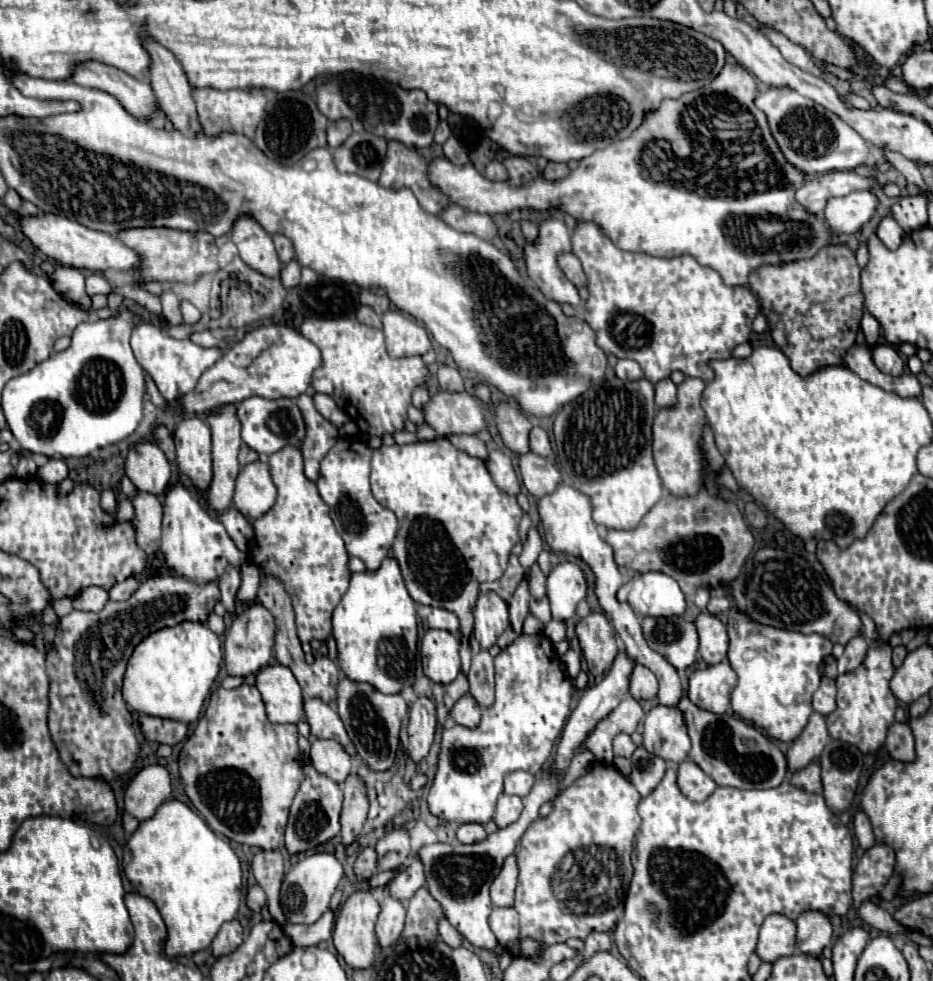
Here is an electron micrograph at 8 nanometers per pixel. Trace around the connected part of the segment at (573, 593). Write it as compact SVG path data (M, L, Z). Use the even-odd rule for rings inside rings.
M572 561L558 563L546 579L546 589L552 607L552 619L546 623L544 633L558 643L566 639L566 621L576 615L578 603L586 599L586 575Z

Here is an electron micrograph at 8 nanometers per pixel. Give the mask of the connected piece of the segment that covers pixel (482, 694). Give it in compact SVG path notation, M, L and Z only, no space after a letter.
M478 651L472 657L468 683L470 695L480 707L490 707L494 703L494 661L488 651Z

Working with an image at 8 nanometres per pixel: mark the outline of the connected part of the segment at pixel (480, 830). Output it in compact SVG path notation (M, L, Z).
M466 823L466 825L460 825L460 827L458 827L456 837L458 837L460 843L470 845L470 843L482 841L482 839L486 837L486 831L484 831L484 827L478 825L478 823Z

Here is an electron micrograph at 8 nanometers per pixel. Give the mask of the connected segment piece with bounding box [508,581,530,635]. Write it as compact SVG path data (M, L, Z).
M522 581L522 583L518 585L518 589L516 589L512 601L508 603L512 629L514 629L514 633L518 633L518 635L522 633L522 621L524 621L526 615L528 615L528 597L530 597L528 585L526 585L526 581Z

